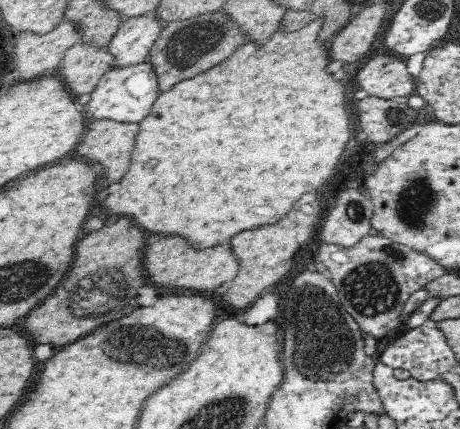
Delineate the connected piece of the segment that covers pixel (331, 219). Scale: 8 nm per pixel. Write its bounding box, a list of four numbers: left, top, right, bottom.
[316,188,374,249]

